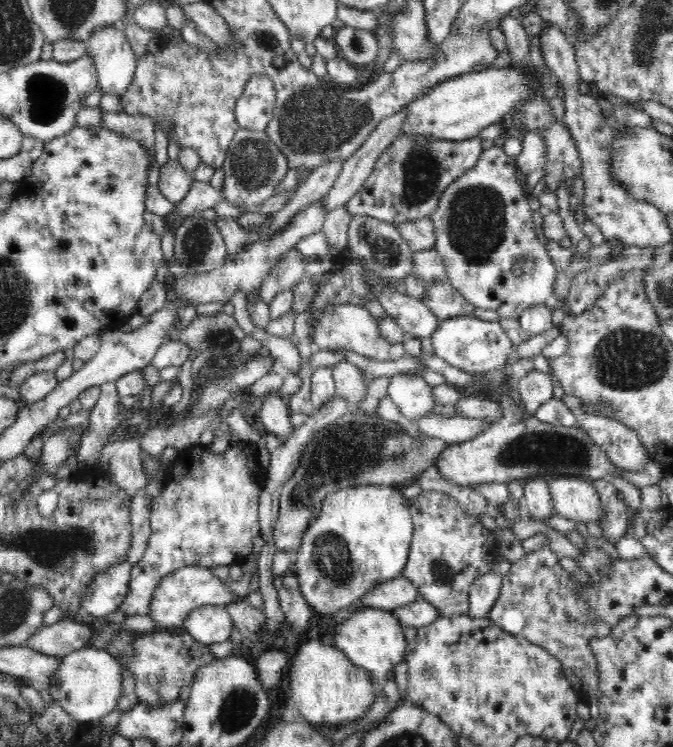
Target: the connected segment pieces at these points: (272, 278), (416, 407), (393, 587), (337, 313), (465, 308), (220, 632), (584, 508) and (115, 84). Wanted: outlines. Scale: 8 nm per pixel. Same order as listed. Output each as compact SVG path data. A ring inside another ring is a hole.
M297 250L284 253L270 274L261 284L260 296L264 303L270 304L279 292L291 290L296 286L305 272L306 261Z
M400 374L391 378L388 396L398 406L400 413L414 425L426 414L433 413L435 399L432 390L433 387L422 377Z
M400 576L378 584L374 590L370 590L362 598L354 600L352 604L362 602L364 606L391 612L394 608L398 608L398 606L404 606L404 604L420 599L421 596L418 593L418 587L408 581L408 579Z
M338 304L338 306L324 308L322 318L316 320L314 326L310 325L312 338L310 346L312 352L316 353L321 350L349 350L373 359L379 362L393 362L402 359L407 353L402 343L388 343L378 327L378 320L362 306L354 306L353 304Z
M447 279L430 283L420 301L432 309L440 321L456 316L471 316L475 308L460 292L450 286Z
M203 606L194 608L180 628L203 644L217 644L230 639L235 624L222 606Z
M558 476L546 480L554 509L559 516L575 522L600 524L604 518L597 490L588 479L574 476Z
M118 24L100 28L85 42L86 55L94 59L99 90L124 96L135 76L137 58L123 29Z

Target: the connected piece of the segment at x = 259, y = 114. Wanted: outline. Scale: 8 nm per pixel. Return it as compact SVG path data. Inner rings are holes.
M251 76L242 96L236 100L234 116L238 126L264 132L272 120L276 97L274 83L267 76Z

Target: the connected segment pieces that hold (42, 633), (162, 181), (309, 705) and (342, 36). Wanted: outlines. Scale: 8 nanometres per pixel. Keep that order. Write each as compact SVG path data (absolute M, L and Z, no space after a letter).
M59 620L37 630L28 638L26 646L36 652L60 658L70 652L91 646L95 632L96 630L88 623Z
M177 160L161 167L161 177L156 182L156 187L170 202L180 202L190 190L194 182L194 174L186 172Z
M308 638L306 642L300 643L296 650L297 652L288 666L290 682L288 698L291 698L297 705L302 718L315 726L329 726L330 728L346 726L348 722L362 718L364 712L374 702L374 696L378 690L378 685L373 681L372 673L348 660L348 657L338 648L326 646L319 640Z
M344 26L334 36L341 55L352 65L364 66L377 57L379 46L375 32Z

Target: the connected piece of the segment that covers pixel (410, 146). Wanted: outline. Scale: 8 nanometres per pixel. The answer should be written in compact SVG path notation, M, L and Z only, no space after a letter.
M399 134L382 152L362 188L347 202L349 216L371 216L393 225L430 218L438 208L442 192L464 172L476 167L484 150L482 141L479 136L450 142L419 134Z

